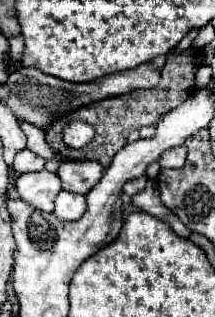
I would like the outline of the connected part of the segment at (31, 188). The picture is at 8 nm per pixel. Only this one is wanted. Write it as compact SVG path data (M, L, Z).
M40 170L40 172L22 174L16 180L16 190L24 202L32 204L34 208L38 208L42 212L52 212L54 198L62 190L62 186L60 186L58 174Z

